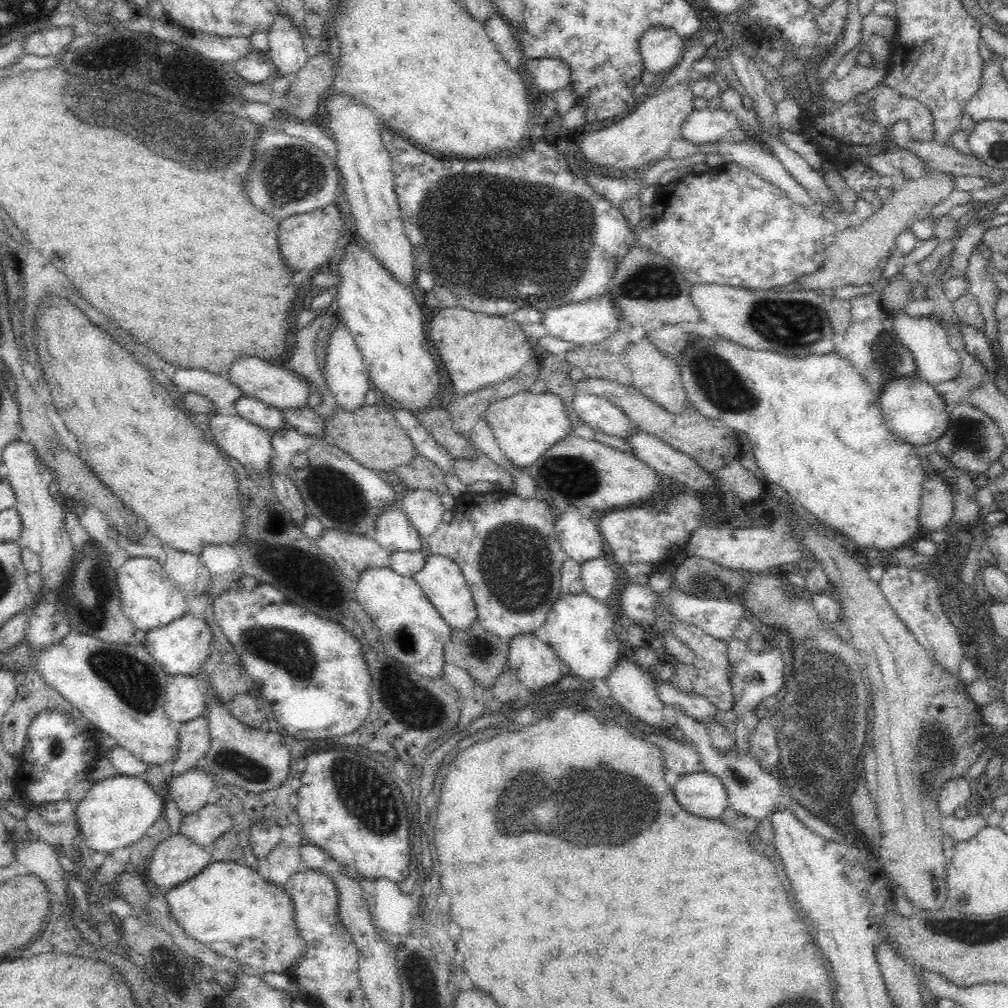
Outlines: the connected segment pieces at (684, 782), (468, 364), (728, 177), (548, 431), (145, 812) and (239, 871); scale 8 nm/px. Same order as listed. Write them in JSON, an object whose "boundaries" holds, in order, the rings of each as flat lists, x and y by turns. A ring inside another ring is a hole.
{"boundaries":[[[706,771,685,774,673,786,677,803,694,816,720,819,728,809,724,783]],[[441,306,440,312,430,321,429,342,438,362,444,364,454,396,464,395,481,388,491,387,512,379,518,370,531,360,533,340,528,339,516,321,507,322,498,315,470,312,462,307]],[[725,163,717,167,710,167,702,174,681,176,670,184,660,185,653,205,644,213,639,225,631,232,629,242,638,246,645,246,649,250,653,250,653,252,657,252,660,256,667,258,678,267,678,270,682,272,686,280,691,284,698,284,698,282,710,284,711,282,712,284,728,285,734,288,771,290,771,288,778,288,778,286,786,286,790,282,794,282,796,278,800,278,800,276,812,274,820,266,820,262,824,258,826,247,824,240,826,239,827,231,827,223,823,217,818,218,808,214,806,208,794,203,775,184,760,178,751,170,739,167,736,163]],[[532,390,520,391,509,398,494,401,486,408,482,419,491,427,505,458,512,466,523,469,535,464,548,448,568,436,571,429,560,396]],[[120,775,105,778,91,786,85,798,75,805,74,819,78,823,78,830,82,844,95,852,112,854,117,848,132,848,142,838,147,830,164,814,165,799,155,792,143,777]],[[216,861,204,866,197,876,170,889,165,897,172,918,189,938,208,946,222,957,244,965,249,971,259,974,266,971,287,974,288,968,292,968,292,964,301,958,304,940,298,935,293,922,292,899,287,892,281,890,283,889,270,881,265,881,246,864]]]}

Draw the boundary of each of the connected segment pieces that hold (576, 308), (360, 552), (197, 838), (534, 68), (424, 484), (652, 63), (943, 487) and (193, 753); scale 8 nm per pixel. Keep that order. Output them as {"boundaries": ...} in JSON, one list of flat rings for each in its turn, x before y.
{"boundaries":[[[610,293,588,299,579,303,570,303,542,311,542,320,540,321,545,328,546,335,556,337,564,342,571,344,590,344,594,347,597,343,603,343,618,330,618,324,623,324,620,320,620,309,612,303]],[[325,528,323,534,314,541,314,545,316,548,320,547,320,550,336,563,344,576,353,581,358,580,358,574,364,566,390,567,391,551,382,548,367,535]],[[213,800,196,812,181,812,180,833,191,838,201,847,210,844,218,836,233,828,229,813]],[[558,57,529,59,526,68,526,74,534,78,536,86,548,94,571,83,570,67]],[[415,457,410,465,398,467,395,472,397,476,413,489,424,489,437,491,445,483,444,472,436,467,430,460,421,457]],[[650,26,638,44,645,70,663,75,677,66,688,43,673,28]],[[932,473,924,480,922,504,918,514,918,531,921,537,951,526,955,513,949,484,939,474]],[[200,716,181,723,177,737,176,752,173,752,172,760,170,760,172,777,195,766,205,752,208,752,208,748,210,748,208,719,206,716]]]}

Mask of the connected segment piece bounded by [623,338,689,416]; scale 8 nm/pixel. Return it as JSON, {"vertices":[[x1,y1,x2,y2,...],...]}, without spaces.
{"vertices":[[643,338,636,343,632,343,628,350,623,354,628,361,632,386,639,390,643,396,660,408,664,408,665,412,670,412,673,416,684,414,684,410,688,408,687,395,685,393,678,366,673,359,666,358,664,353,656,349,656,346,648,342,648,339]]}

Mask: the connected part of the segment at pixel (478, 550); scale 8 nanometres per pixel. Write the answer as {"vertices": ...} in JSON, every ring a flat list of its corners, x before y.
{"vertices":[[468,490,466,494,468,502,466,502,466,510,462,512,462,493,460,498,456,498,456,506,454,506,454,516,450,522,442,521,437,530,431,535,423,539,424,551,426,554,434,555,440,554,442,556,451,558,462,571,466,583,468,583,468,589,472,593,472,600,475,602,476,607,476,620,488,631,493,632,496,636,501,639,508,641,515,634,520,632,534,632,537,628,540,628,545,623,548,616,548,611,552,608,552,604,558,600,562,595,561,592,561,566,562,562,568,557,567,554,562,550,561,545,556,539,554,531,554,515,553,511,549,507,549,503,546,500,536,500,530,495,523,495,514,493,513,491,497,490,486,493,478,493]]}

